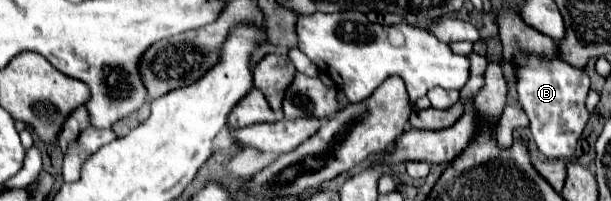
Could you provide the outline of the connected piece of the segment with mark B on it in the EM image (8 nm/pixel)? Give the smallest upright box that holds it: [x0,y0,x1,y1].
[516,55,590,157]

